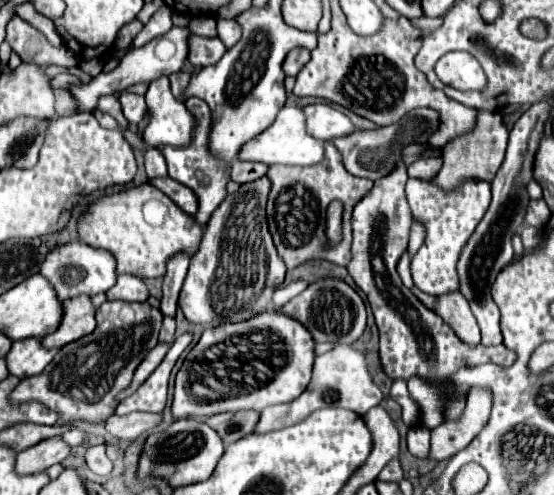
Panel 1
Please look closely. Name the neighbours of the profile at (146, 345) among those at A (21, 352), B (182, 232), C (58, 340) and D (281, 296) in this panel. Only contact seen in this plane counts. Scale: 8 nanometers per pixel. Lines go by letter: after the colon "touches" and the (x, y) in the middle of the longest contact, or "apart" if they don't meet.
A: touches (44, 369)
B: apart
C: touches (83, 336)
D: apart

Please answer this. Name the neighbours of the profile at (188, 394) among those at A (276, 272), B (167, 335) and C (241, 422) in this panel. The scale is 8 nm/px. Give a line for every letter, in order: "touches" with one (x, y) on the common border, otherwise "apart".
A: touches (239, 320)
B: apart
C: touches (233, 412)

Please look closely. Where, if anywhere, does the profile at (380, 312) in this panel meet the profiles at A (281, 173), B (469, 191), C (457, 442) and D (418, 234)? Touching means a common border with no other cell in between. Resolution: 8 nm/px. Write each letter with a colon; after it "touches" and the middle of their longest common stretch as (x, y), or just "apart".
A: touches (351, 223)
B: touches (407, 198)
C: touches (463, 412)
D: touches (409, 233)

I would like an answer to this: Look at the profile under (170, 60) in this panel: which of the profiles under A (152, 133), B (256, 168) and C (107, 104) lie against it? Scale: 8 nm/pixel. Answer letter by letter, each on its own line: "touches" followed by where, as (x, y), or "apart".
A: touches (158, 77)
B: apart
C: touches (99, 97)

